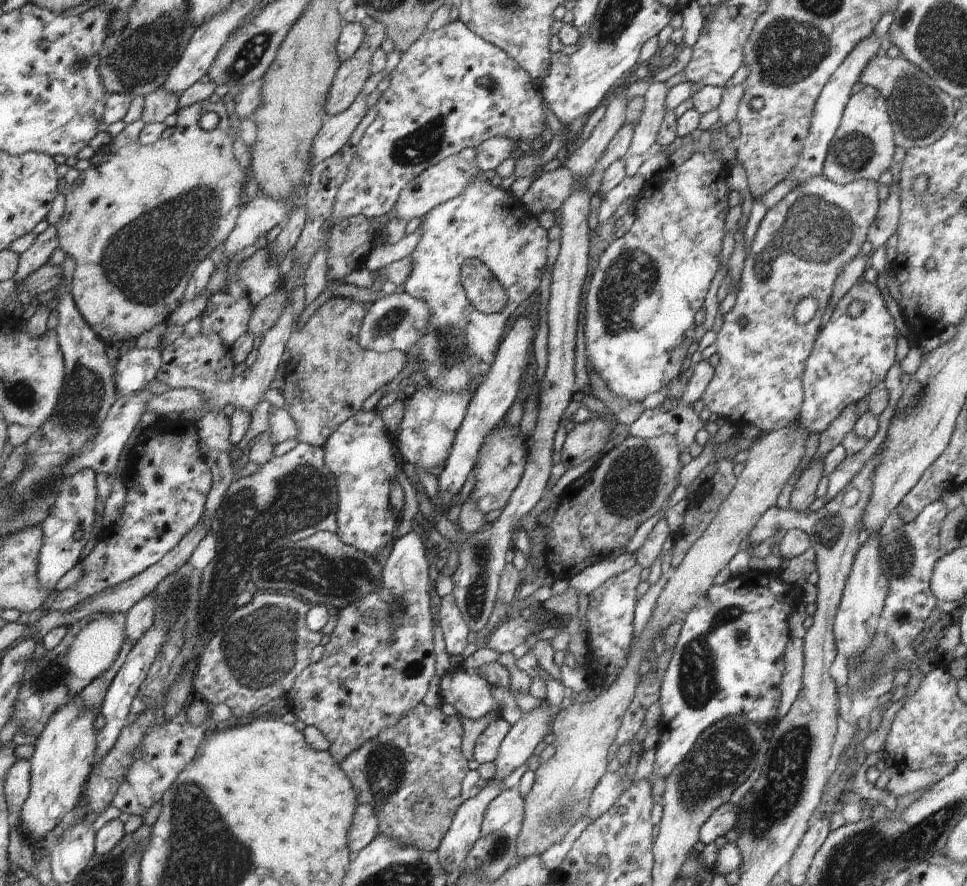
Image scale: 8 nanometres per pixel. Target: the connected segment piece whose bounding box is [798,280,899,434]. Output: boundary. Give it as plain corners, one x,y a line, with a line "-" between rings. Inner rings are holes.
860,280
835,306
830,319
814,339
811,355
807,358
801,377
804,400
798,420
800,425
814,432
824,432
828,425
848,406
868,396
896,362
898,331
894,319
884,303
884,298
875,283
-
860,300
862,311
853,318
848,315
848,306

